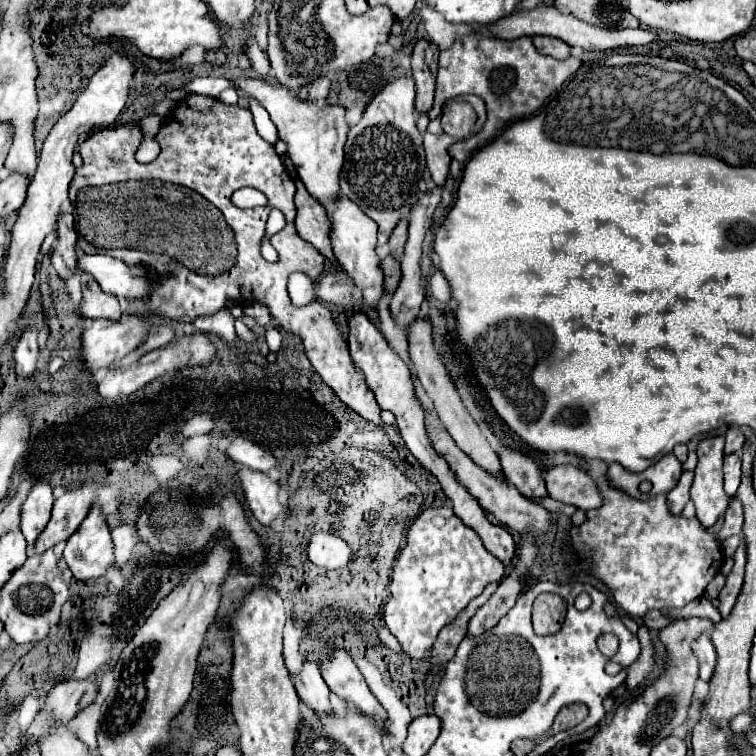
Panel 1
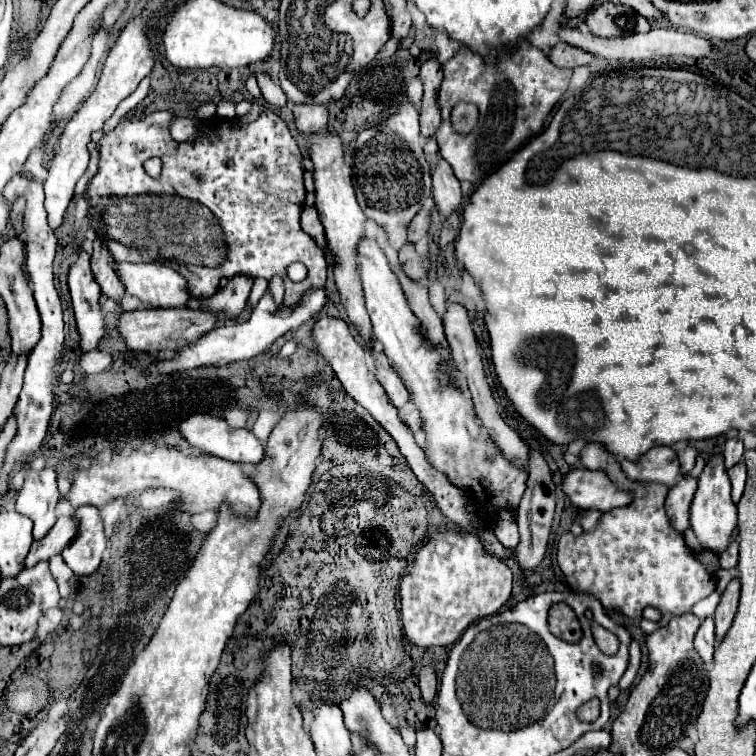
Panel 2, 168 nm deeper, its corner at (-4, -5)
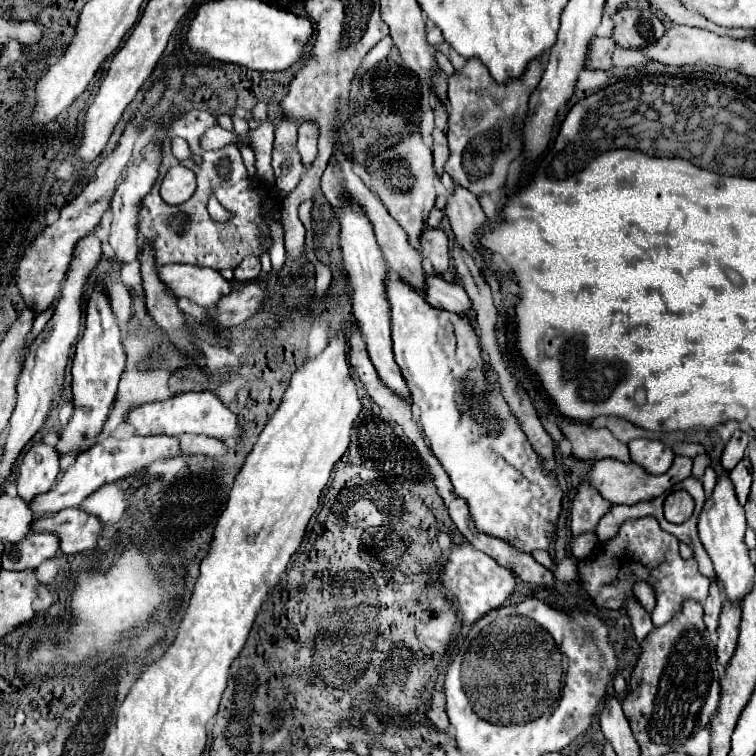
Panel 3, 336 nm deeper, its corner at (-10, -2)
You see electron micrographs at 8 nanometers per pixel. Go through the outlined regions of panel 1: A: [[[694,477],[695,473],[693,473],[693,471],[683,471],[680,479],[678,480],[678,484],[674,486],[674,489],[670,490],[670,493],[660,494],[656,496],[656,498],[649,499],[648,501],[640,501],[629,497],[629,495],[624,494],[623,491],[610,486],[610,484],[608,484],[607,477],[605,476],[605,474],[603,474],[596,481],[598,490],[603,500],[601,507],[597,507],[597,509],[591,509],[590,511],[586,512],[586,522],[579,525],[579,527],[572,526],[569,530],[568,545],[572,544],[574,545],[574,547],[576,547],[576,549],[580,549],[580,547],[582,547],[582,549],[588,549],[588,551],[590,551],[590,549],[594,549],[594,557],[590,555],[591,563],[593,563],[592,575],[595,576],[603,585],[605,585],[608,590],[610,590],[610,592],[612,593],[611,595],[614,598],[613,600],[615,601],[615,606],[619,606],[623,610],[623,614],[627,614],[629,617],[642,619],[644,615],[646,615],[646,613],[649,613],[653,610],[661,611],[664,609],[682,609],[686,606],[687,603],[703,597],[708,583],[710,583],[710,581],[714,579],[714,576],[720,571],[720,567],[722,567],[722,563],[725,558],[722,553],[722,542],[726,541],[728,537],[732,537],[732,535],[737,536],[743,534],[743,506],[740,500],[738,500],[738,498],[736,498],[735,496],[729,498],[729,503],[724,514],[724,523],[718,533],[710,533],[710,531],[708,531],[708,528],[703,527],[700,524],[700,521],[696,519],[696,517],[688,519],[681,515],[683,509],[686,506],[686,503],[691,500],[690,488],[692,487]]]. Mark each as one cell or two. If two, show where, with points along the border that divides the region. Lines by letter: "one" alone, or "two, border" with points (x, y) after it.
A: two, border (667, 494), (667, 508), (671, 512), (680, 514)

